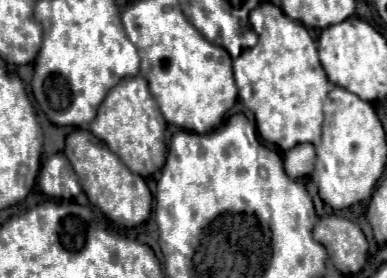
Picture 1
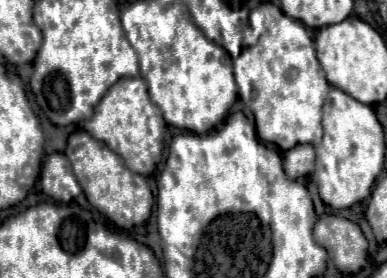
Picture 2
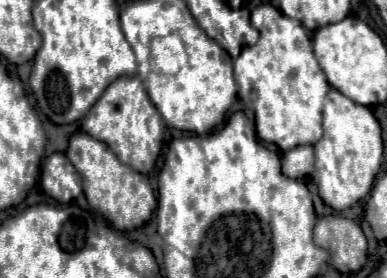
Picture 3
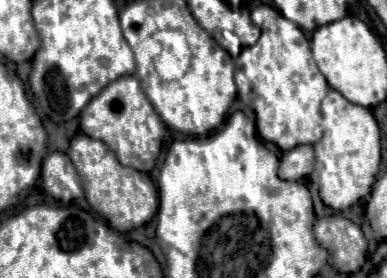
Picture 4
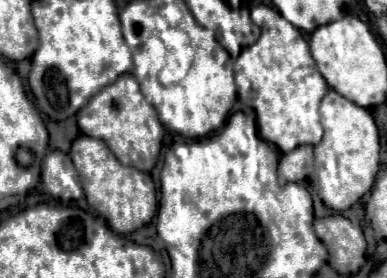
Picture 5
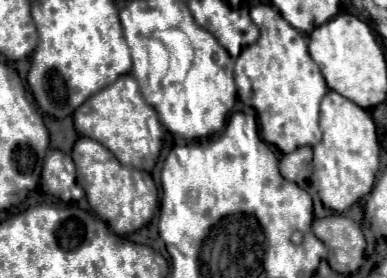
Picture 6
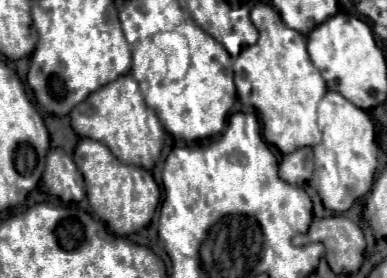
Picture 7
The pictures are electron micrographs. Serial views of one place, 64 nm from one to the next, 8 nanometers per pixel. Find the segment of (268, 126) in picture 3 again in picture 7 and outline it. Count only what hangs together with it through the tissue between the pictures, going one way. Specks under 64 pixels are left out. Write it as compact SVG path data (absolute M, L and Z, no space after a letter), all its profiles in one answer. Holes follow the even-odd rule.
M268 4L254 6L250 18L258 28L260 38L256 44L242 50L234 64L238 99L256 108L266 142L274 144L282 154L314 146L320 140L316 108L326 94L326 82L306 52L306 36L288 28L280 20L280 14Z

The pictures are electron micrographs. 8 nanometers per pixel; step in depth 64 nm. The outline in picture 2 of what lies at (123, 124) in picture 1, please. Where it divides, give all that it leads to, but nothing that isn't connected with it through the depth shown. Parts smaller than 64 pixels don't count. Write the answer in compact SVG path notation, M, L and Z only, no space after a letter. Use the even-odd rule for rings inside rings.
M120 78L94 108L94 116L84 124L84 130L116 152L124 164L142 176L150 176L162 160L164 120L158 106L148 96L146 82L136 78Z

